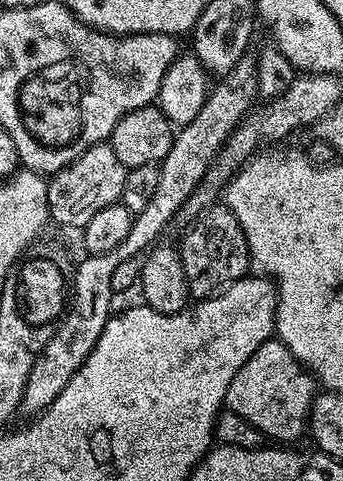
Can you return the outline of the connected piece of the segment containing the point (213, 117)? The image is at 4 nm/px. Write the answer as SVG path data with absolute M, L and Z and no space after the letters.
M244 56L228 74L222 75L216 82L219 83L216 86L214 83L210 87L205 104L201 104L201 112L197 112L197 116L193 116L193 120L189 120L189 124L176 133L169 152L164 156L163 161L158 163L157 193L150 198L149 205L135 215L133 228L129 228L129 233L125 235L125 240L121 240L121 244L117 244L117 248L113 248L113 252L87 254L80 260L79 267L75 270L75 282L73 278L73 285L69 290L69 305L56 325L55 335L49 340L49 344L45 344L41 356L37 356L37 364L33 364L33 372L29 372L29 380L25 384L23 403L21 405L23 414L27 413L27 416L34 416L46 410L49 404L53 404L53 400L57 400L57 396L61 396L61 388L65 388L65 384L69 384L69 380L79 371L81 364L89 356L89 352L93 352L93 348L97 344L105 324L111 319L113 313L111 301L116 301L117 298L113 288L113 271L117 268L117 264L121 264L121 260L139 258L140 255L150 250L152 246L160 241L159 236L162 234L163 229L174 220L175 214L177 218L177 215L182 211L184 203L187 202L189 196L199 186L199 183L203 181L208 167L218 157L219 151L222 150L229 135L239 127L240 122L251 113L256 105L259 85L255 75L254 57Z

